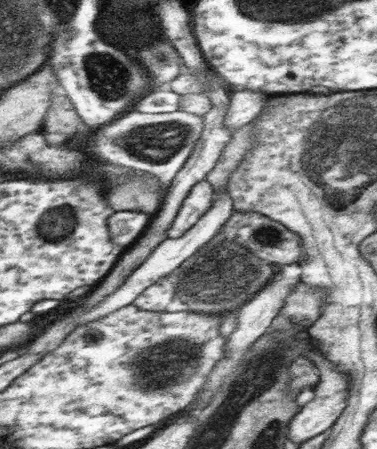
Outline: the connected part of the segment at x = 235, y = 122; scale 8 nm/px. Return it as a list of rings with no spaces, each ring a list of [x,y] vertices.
[[[249,88],[235,91],[230,97],[229,107],[223,116],[223,126],[231,133],[235,130],[253,122],[259,113],[263,110],[265,101],[271,95],[267,93],[259,93],[259,91],[251,91]]]

